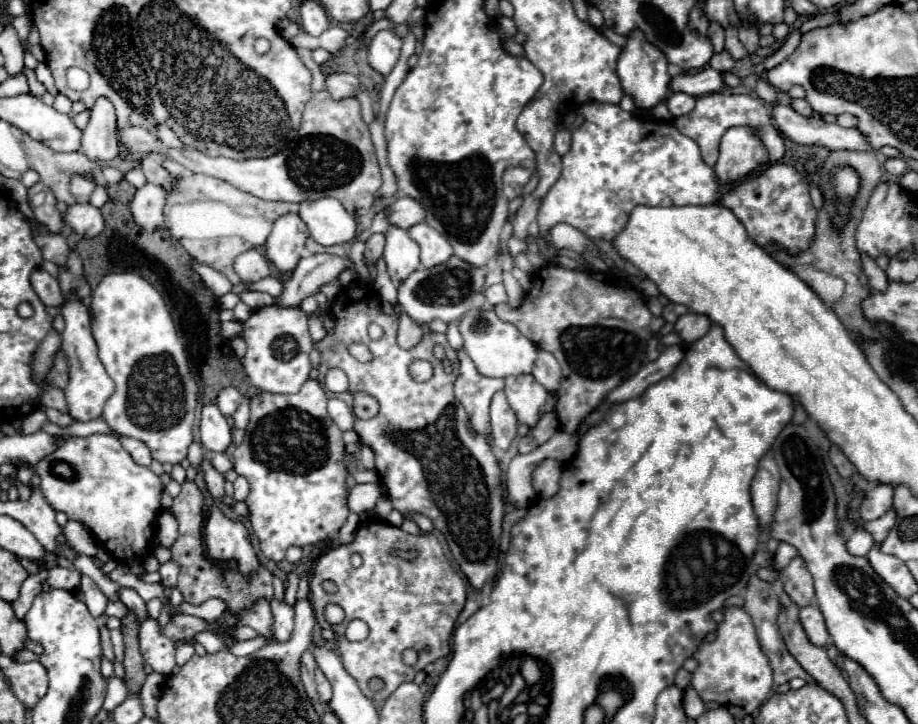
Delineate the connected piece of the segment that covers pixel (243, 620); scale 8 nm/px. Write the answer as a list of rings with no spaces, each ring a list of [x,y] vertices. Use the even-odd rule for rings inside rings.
[[[261,597],[249,607],[243,607],[233,613],[237,619],[237,625],[247,625],[257,631],[259,637],[263,637],[267,643],[273,643],[273,617],[271,617],[271,599]]]

